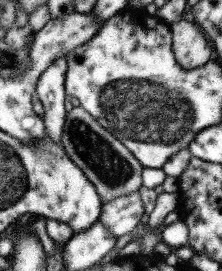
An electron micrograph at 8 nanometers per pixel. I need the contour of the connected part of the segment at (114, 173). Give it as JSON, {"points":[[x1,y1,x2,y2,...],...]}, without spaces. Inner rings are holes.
{"points":[[73,107,65,113,60,144,70,161,94,184,101,203,138,191,141,186,140,162,108,130,102,128,84,109]]}

